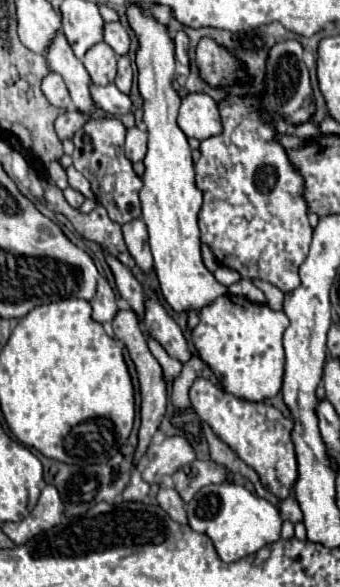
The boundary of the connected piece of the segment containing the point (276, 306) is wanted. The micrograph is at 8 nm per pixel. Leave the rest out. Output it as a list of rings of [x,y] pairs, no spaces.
[[[253,280],[253,282],[265,292],[265,296],[267,296],[267,306],[269,306],[271,310],[281,310],[281,308],[283,308],[283,298],[285,298],[285,294],[283,294],[279,288],[275,288],[275,286],[271,286],[270,283],[262,280]]]

